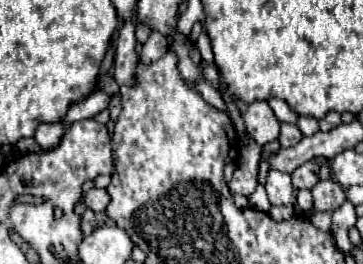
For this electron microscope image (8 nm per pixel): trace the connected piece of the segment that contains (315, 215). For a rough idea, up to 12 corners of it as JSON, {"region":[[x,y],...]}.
{"region":[[308,212],[310,222],[330,232],[332,212]]}

